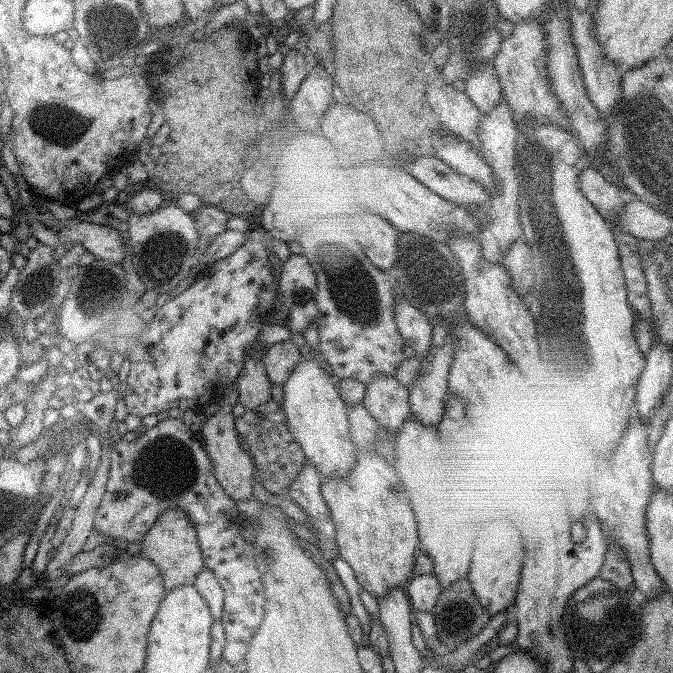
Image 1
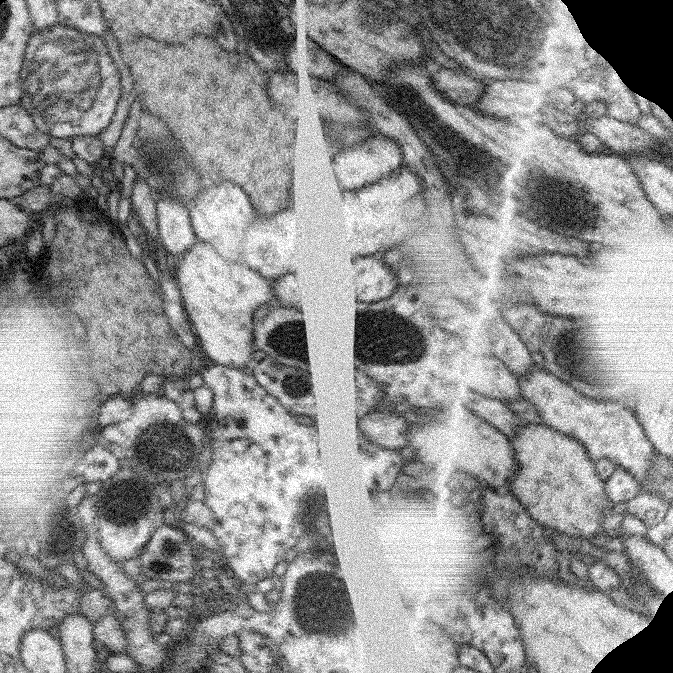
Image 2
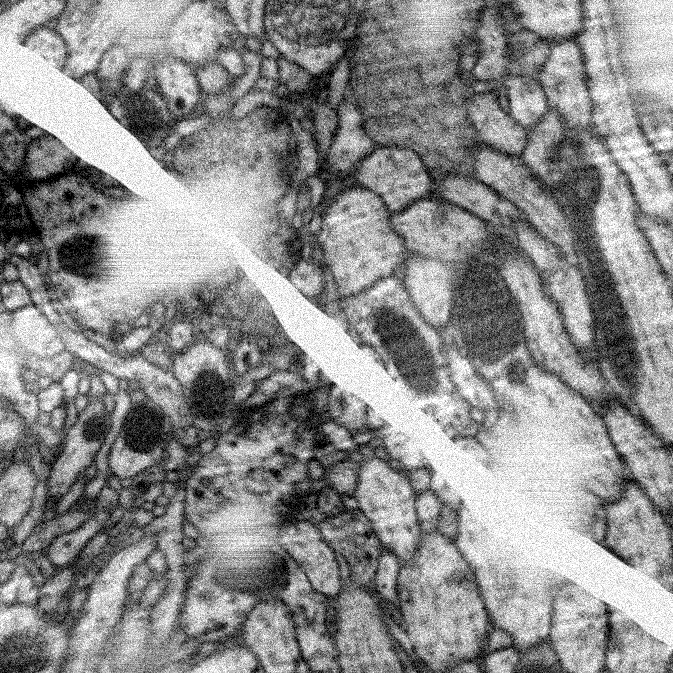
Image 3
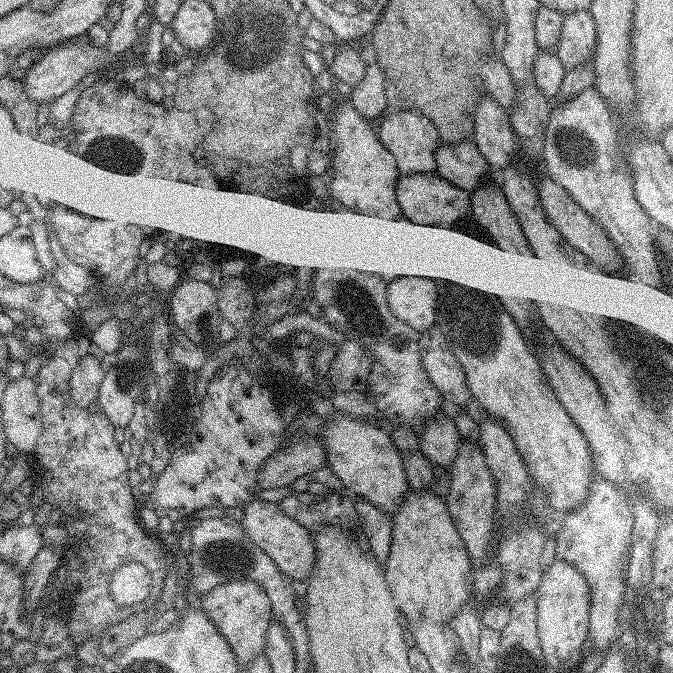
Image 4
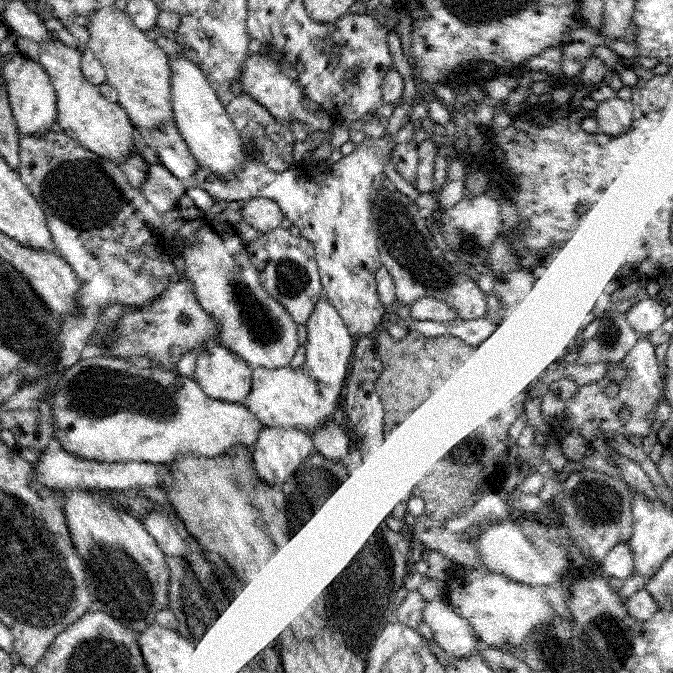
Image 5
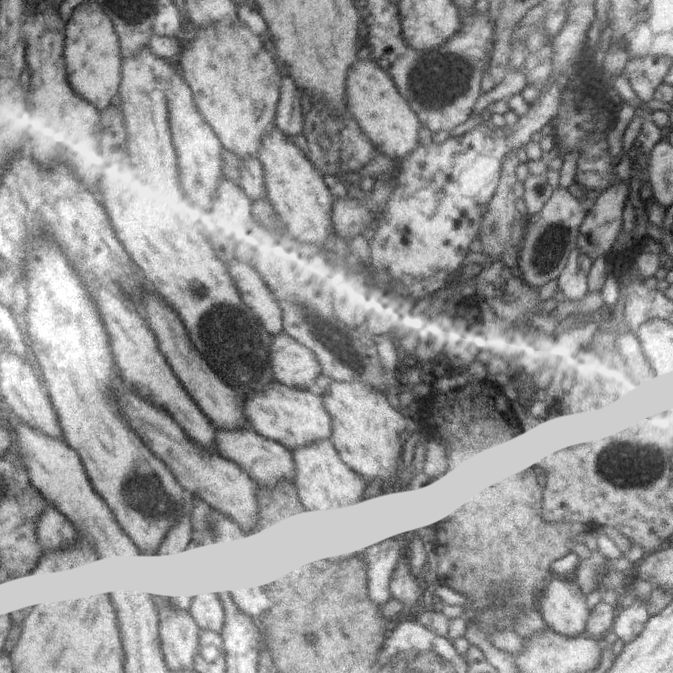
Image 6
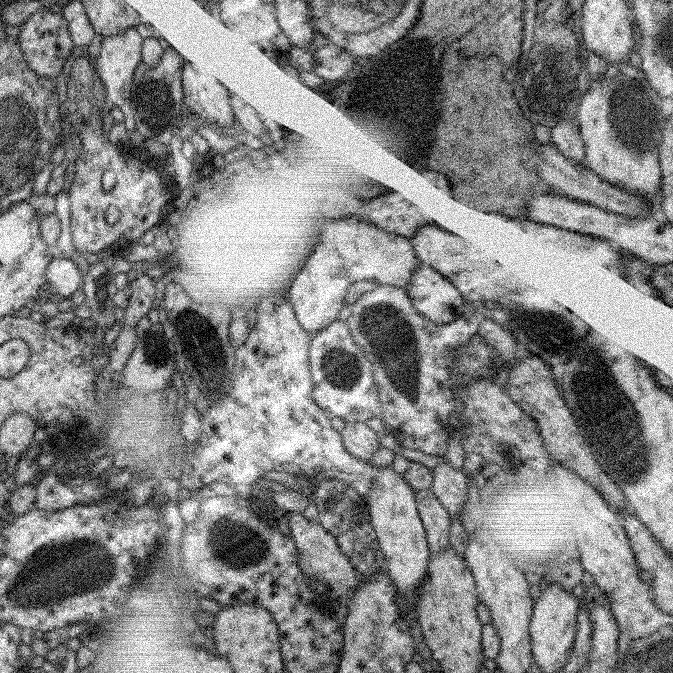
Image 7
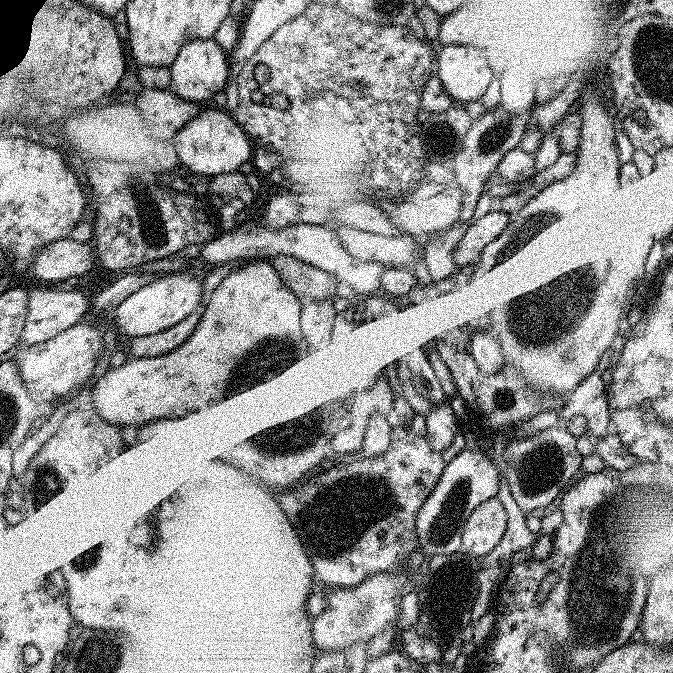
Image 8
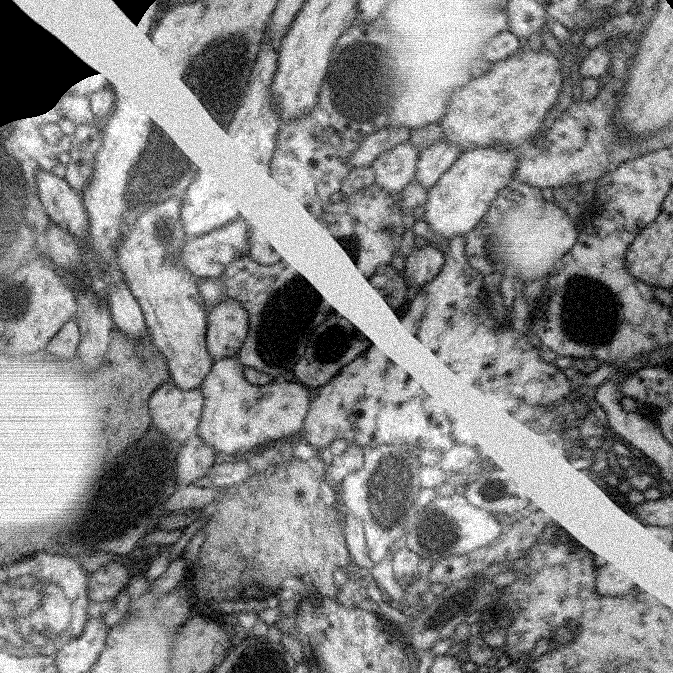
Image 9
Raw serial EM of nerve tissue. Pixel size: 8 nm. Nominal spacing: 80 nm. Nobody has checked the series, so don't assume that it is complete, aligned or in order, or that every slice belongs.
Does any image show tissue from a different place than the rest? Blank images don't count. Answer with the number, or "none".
8

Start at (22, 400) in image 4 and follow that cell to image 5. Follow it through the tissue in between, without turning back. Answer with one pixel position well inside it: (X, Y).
(613, 115)

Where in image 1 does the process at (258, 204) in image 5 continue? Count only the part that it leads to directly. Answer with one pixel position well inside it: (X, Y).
(281, 360)

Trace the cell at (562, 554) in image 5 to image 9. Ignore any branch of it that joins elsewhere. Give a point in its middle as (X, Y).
(200, 645)

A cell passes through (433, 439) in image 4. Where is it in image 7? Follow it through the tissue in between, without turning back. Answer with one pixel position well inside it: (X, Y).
(450, 489)

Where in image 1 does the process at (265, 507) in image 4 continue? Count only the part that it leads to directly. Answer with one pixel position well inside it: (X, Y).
(233, 468)

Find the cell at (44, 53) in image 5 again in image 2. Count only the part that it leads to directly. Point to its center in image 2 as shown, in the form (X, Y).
(611, 430)

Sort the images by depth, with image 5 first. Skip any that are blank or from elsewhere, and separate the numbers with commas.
5, 7, 9, 2, 1, 3, 6, 4

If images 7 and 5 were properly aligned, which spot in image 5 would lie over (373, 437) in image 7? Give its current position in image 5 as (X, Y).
(255, 221)

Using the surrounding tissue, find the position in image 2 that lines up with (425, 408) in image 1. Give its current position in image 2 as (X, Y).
(507, 348)

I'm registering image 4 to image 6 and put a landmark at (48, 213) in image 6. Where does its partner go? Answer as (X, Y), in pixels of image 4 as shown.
(656, 473)

